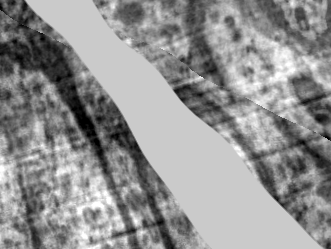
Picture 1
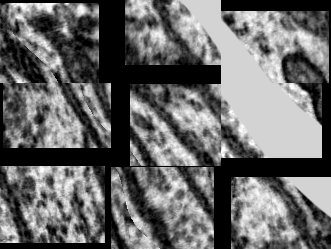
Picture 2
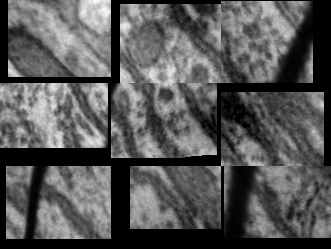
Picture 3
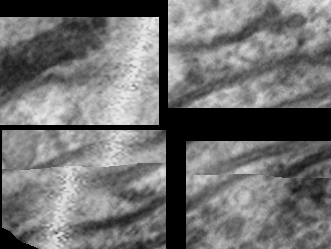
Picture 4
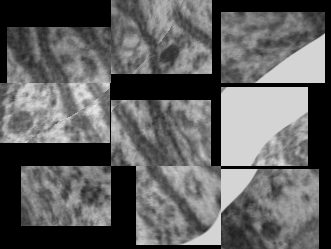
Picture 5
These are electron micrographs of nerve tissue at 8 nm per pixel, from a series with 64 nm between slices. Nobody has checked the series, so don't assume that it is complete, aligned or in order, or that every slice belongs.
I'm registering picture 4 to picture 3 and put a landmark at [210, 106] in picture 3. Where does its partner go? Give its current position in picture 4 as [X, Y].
[37, 155]

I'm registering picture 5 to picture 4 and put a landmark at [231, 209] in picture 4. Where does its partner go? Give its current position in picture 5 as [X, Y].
[39, 112]

